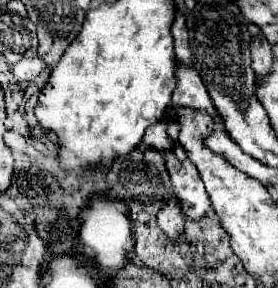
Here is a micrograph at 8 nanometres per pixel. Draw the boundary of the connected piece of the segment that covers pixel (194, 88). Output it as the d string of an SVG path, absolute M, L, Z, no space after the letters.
M176 61L176 89L172 93L172 103L174 105L186 105L186 107L196 107L212 113L212 117L220 123L220 117L216 117L216 109L212 107L212 99L200 79L200 75L184 65L182 61Z

